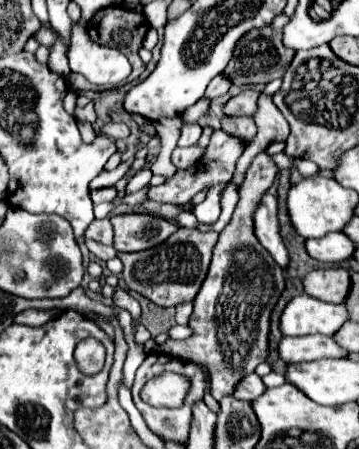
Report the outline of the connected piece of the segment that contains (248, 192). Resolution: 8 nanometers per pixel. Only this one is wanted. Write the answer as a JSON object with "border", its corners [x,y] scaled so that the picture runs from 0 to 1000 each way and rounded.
{"border":[[[724,336],[685,381],[657,470],[613,519],[579,612],[540,666],[540,697],[524,719],[540,733],[540,746],[513,759],[468,759],[446,773],[446,786],[457,791],[568,808],[591,835],[591,880],[602,893],[646,880],[657,853],[702,831],[747,786],[752,693],[791,644],[791,604],[708,528],[702,479],[735,425],[763,408],[769,385],[774,372],[747,336]]]}

